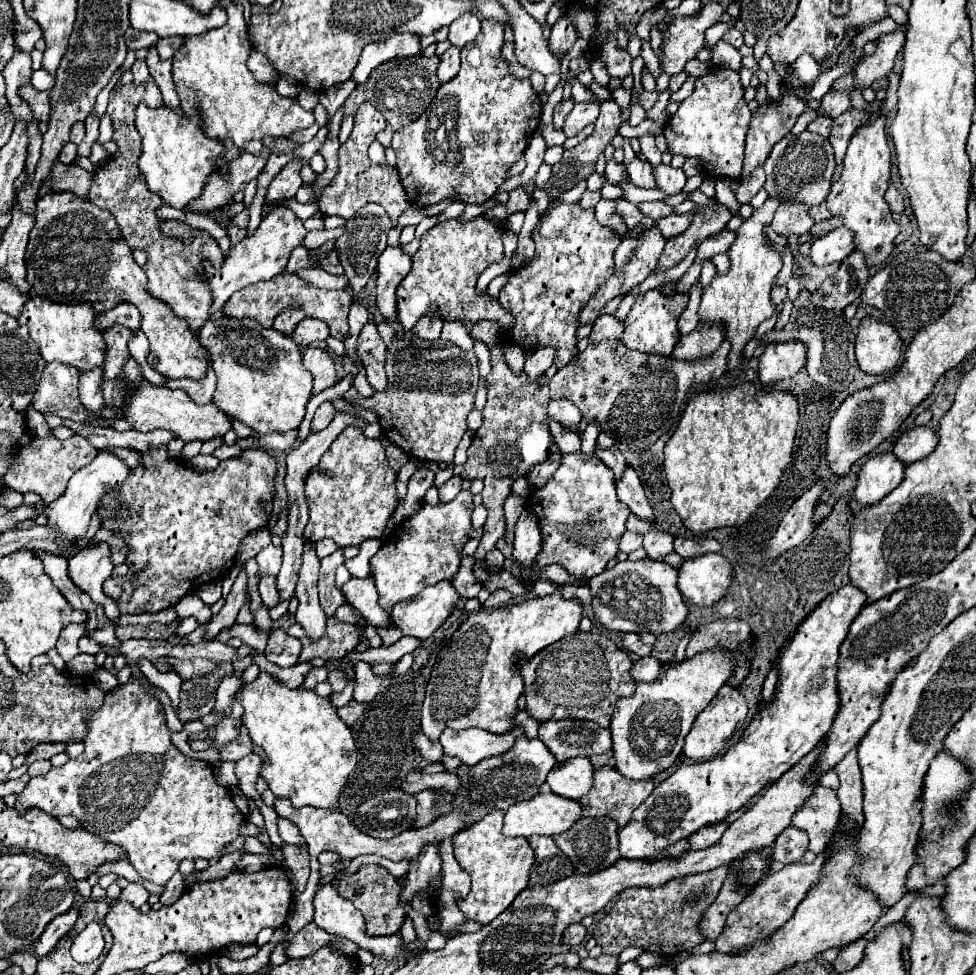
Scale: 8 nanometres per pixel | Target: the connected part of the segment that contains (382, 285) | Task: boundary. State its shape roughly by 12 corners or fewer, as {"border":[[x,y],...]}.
{"border":[[387,246],[377,264],[377,308],[397,320],[395,290],[411,270],[403,246]]}

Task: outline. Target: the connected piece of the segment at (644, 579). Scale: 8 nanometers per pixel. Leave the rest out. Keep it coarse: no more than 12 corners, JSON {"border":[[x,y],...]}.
{"border":[[617,562],[591,578],[609,630],[667,634],[689,608],[677,570]]}

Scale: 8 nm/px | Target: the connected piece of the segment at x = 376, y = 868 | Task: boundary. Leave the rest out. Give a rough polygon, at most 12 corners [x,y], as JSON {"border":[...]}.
{"border":[[365,864],[343,876],[339,894],[363,912],[367,934],[399,932],[401,886]]}

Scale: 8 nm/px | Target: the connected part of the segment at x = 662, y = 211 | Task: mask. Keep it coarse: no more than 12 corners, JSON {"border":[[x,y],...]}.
{"border":[[641,202],[639,210],[657,222],[671,214],[673,206],[663,202]]}

